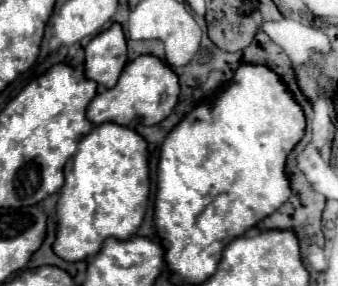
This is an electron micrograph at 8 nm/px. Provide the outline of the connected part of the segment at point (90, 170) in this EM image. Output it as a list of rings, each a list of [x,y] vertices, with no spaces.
[[[102,123],[80,141],[74,157],[70,163],[64,167],[64,185],[60,189],[60,197],[56,203],[56,239],[52,245],[52,251],[68,261],[84,261],[88,257],[94,257],[100,251],[100,245],[108,239],[130,239],[146,211],[148,203],[148,193],[150,193],[150,179],[148,179],[148,147],[146,141],[132,129],[116,125],[116,123]]]

